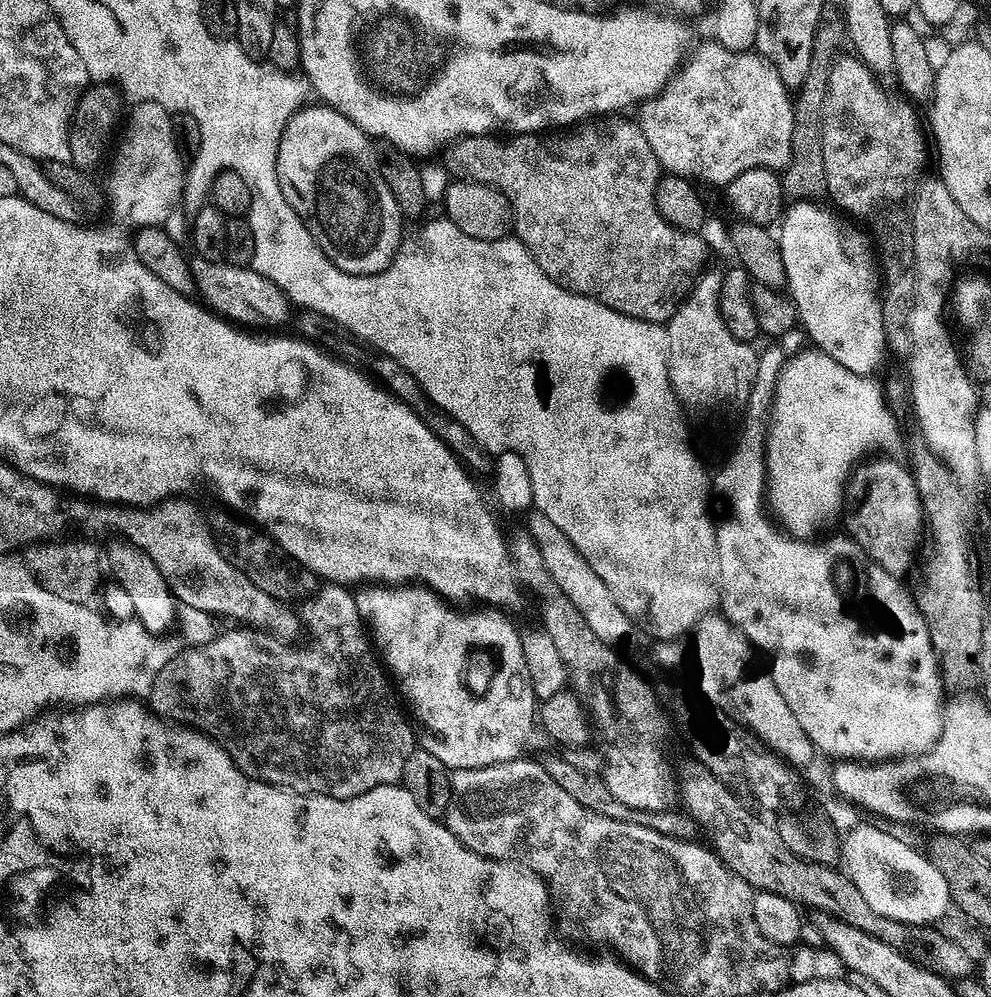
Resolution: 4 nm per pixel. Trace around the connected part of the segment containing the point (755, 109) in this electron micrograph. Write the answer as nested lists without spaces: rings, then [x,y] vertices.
[[[709,42],[709,44],[698,45],[693,52],[691,49],[690,55],[679,65],[678,71],[664,85],[661,92],[639,105],[640,116],[638,115],[638,123],[642,134],[646,134],[646,142],[650,142],[650,150],[654,150],[654,158],[665,173],[673,176],[687,176],[693,182],[705,180],[708,184],[727,186],[731,180],[738,178],[738,174],[742,174],[751,168],[782,170],[788,165],[790,160],[790,134],[794,130],[793,107],[794,100],[790,95],[790,89],[782,82],[782,78],[778,78],[778,70],[774,70],[774,66],[769,60],[765,60],[763,56],[755,51],[735,52],[734,50],[726,50],[718,43]]]

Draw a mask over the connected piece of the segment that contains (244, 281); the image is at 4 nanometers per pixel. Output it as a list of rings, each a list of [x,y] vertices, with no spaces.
[[[199,258],[191,261],[192,280],[195,289],[200,292],[203,303],[213,313],[219,314],[229,322],[240,326],[256,324],[261,320],[264,324],[284,324],[288,315],[294,312],[294,305],[284,291],[270,278],[262,278],[262,274],[255,272],[250,266],[239,268],[225,262],[213,262]]]

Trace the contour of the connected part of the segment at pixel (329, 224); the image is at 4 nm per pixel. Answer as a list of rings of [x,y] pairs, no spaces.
[[[320,102],[313,108],[305,106],[296,111],[290,122],[286,122],[286,130],[278,142],[278,186],[282,186],[286,202],[308,227],[322,254],[326,254],[338,270],[355,276],[369,276],[386,270],[402,243],[400,207],[394,202],[394,194],[390,194],[390,186],[386,186],[382,174],[378,174],[373,152],[373,141],[361,128],[354,126],[350,118],[338,114],[338,110]]]

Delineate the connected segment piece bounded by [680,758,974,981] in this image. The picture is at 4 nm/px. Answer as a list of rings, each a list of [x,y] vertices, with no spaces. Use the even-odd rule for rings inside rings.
[[[688,758],[680,768],[683,811],[696,819],[703,835],[704,832],[708,835],[707,843],[716,857],[753,890],[782,894],[782,898],[791,900],[797,906],[806,904],[809,908],[850,922],[850,926],[858,926],[858,930],[866,930],[866,934],[894,946],[921,968],[929,968],[945,978],[957,981],[963,976],[973,975],[974,960],[972,964],[971,954],[958,941],[939,932],[939,927],[907,924],[878,914],[878,910],[866,903],[858,886],[854,886],[854,882],[850,882],[850,878],[839,867],[803,860],[794,850],[790,850],[790,846],[786,846],[786,842],[782,842],[780,833],[771,823],[763,820],[763,815],[755,816],[728,787],[725,781],[694,758]]]

